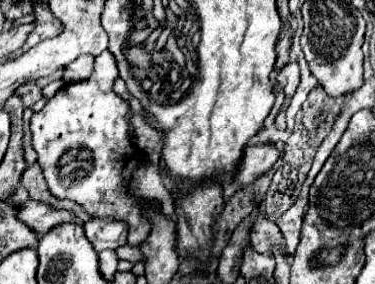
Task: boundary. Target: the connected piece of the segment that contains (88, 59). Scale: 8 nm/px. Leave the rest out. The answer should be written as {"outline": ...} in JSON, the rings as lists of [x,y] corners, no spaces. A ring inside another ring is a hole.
{"outline":[[[83,54],[83,56],[79,56],[75,62],[71,62],[71,64],[65,68],[63,80],[65,80],[65,82],[77,82],[77,80],[89,78],[91,72],[93,72],[93,64],[95,64],[95,56],[93,56],[93,54]]]}

